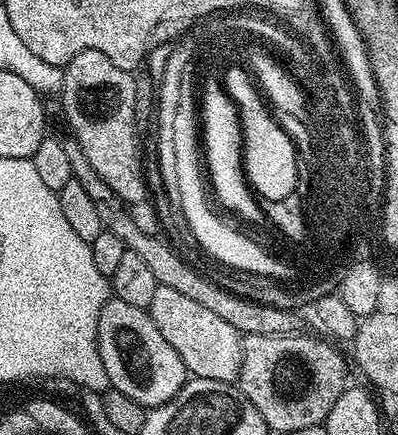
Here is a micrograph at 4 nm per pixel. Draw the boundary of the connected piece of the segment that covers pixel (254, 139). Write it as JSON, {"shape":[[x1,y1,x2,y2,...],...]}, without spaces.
{"shape":[[237,73,231,74,231,89,228,92,233,97,239,99,239,121,243,131,243,156,245,157,245,168,249,169,252,178,255,179,256,186,261,188,262,195,278,197,289,185,298,181,298,163,296,147,292,139,284,131,282,125,273,114,272,108,265,102,260,88,248,78,238,76]]}

